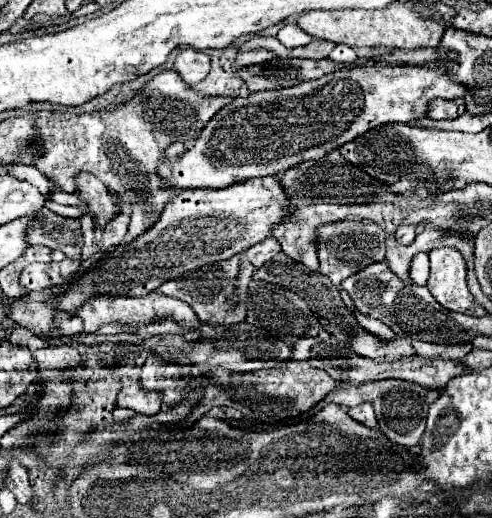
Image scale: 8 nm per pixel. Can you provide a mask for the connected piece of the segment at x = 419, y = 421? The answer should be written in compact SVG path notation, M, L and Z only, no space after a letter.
M380 380L380 382L372 382L372 384L364 384L364 386L352 386L352 388L336 388L332 390L322 404L334 402L340 406L358 406L360 402L370 402L376 410L376 418L380 422L380 430L396 444L400 446L416 446L426 430L426 414L428 414L428 406L432 400L436 400L440 394L440 390L424 390L422 386L410 384L410 382L402 382L402 380Z

